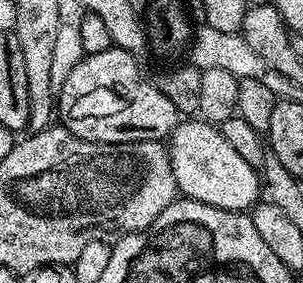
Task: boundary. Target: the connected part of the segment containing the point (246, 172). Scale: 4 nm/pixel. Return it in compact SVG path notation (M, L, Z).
M201 119L179 120L174 132L168 138L170 151L170 163L172 175L176 175L178 192L183 198L200 203L208 203L212 207L221 209L236 209L246 211L259 200L260 197L260 173L259 170L248 167L244 159L224 139L221 128L215 127L208 121Z

